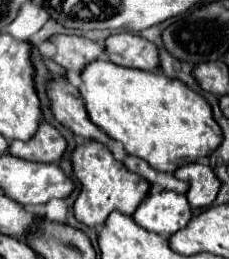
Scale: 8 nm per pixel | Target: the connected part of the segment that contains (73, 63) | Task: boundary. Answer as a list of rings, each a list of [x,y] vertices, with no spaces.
[[[53,35],[49,41],[57,49],[53,61],[67,71],[81,71],[87,63],[99,59],[105,49],[103,45],[79,35]]]

